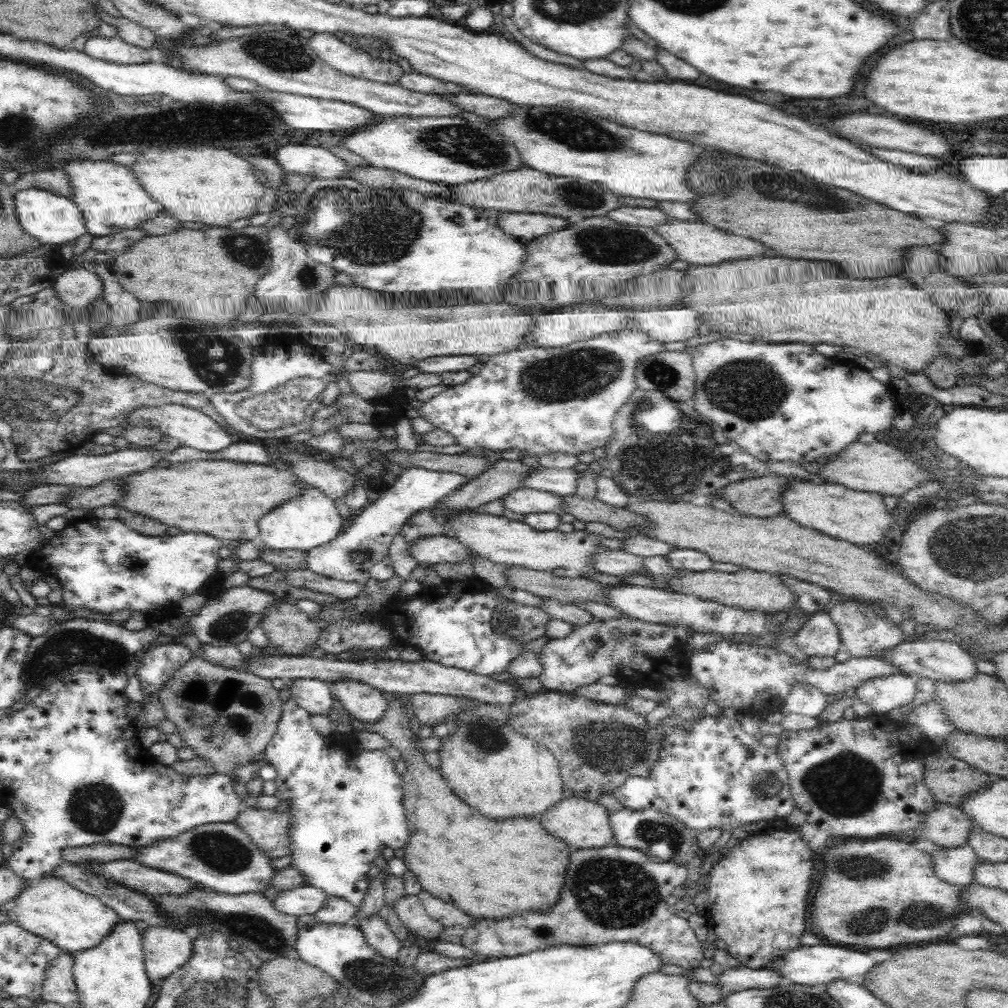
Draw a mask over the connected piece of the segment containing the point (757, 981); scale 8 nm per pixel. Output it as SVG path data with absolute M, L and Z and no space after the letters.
M738 965L737 967L722 969L720 974L715 975L716 981L714 982L714 988L718 991L719 1000L724 1000L728 998L730 994L738 992L741 990L746 990L749 988L768 988L778 984L778 981L781 976L777 972L772 972L771 969L762 968L762 969L753 969L746 965Z

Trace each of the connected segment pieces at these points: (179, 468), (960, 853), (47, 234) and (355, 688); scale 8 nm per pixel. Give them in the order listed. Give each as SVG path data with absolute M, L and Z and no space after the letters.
M198 459L198 460L185 460L184 462L173 462L168 467L148 467L144 472L138 472L138 474L127 474L121 480L121 495L111 504L120 508L120 510L130 510L134 514L142 514L146 518L152 518L156 522L161 522L170 528L178 528L181 533L191 532L192 534L208 534L214 538L219 539L225 543L232 540L251 540L257 541L259 528L257 520L263 517L266 513L270 512L274 507L282 504L284 501L290 500L292 497L297 497L298 493L301 493L301 480L293 476L293 474L279 466L265 465L251 462L236 462L228 460L210 460L210 459Z
M967 845L952 848L934 848L928 852L933 859L933 873L954 888L973 883L972 869L980 861Z
M30 188L14 192L14 213L19 227L25 234L38 240L42 245L71 244L74 239L85 233L82 212L78 211L72 200L47 190Z
M336 680L329 683L330 695L338 700L341 709L348 712L351 718L360 722L378 721L388 708L383 692L366 682L358 680Z

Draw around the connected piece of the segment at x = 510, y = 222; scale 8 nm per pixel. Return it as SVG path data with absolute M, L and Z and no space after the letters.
M500 212L497 218L502 232L512 235L524 244L545 234L558 232L569 223L570 220L564 220L562 217L544 214Z

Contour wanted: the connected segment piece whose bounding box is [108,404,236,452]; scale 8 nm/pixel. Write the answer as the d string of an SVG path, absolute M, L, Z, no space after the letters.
M169 404L157 407L142 407L130 411L127 415L125 417L126 424L124 426L119 425L118 428L112 428L108 434L116 438L117 436L123 436L124 432L134 427L158 429L161 436L171 436L176 438L176 440L180 440L184 446L189 446L199 451L204 450L204 452L216 452L216 450L225 449L236 440L233 435L218 427L207 414L194 410L189 406Z

